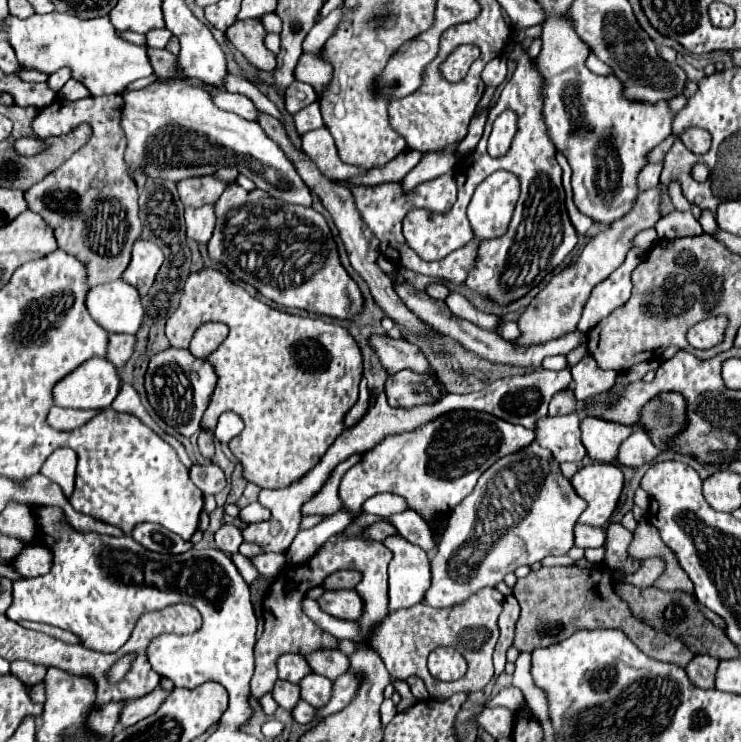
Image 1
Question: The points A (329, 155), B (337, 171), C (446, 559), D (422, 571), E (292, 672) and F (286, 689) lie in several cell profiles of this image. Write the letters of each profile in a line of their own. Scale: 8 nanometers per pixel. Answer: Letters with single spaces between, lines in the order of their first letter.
A B
C
D
E
F

